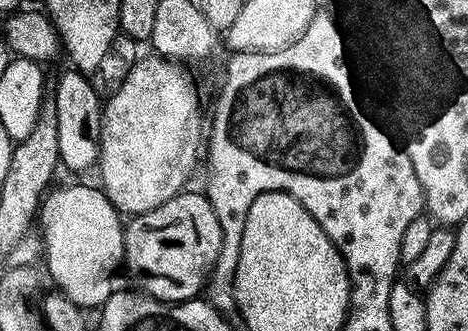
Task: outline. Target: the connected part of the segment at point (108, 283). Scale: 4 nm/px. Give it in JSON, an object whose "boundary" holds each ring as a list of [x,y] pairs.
{"boundary":[[[96,184],[93,185],[61,185],[58,189],[55,187],[50,188],[45,197],[42,198],[41,206],[38,210],[37,216],[39,227],[41,225],[43,229],[43,243],[45,245],[45,255],[47,257],[47,265],[49,267],[49,273],[58,281],[60,288],[63,290],[66,298],[70,301],[74,301],[76,305],[83,305],[86,307],[104,306],[105,301],[112,293],[118,292],[119,285],[117,285],[117,276],[120,275],[121,269],[123,273],[123,266],[125,265],[125,225],[123,224],[122,218],[119,216],[118,206],[114,205],[110,200],[109,196],[105,194],[101,187]]]}

